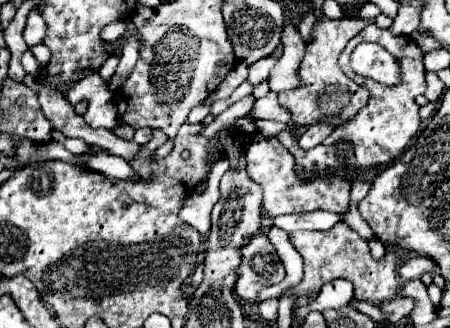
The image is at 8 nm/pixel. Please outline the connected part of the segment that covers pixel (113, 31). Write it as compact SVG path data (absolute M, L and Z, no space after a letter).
M126 18L126 20L119 20L118 22L108 24L104 27L104 30L101 32L101 38L106 43L112 42L111 36L108 35L120 35L120 37L125 33L126 31L126 23L131 21L130 18Z

